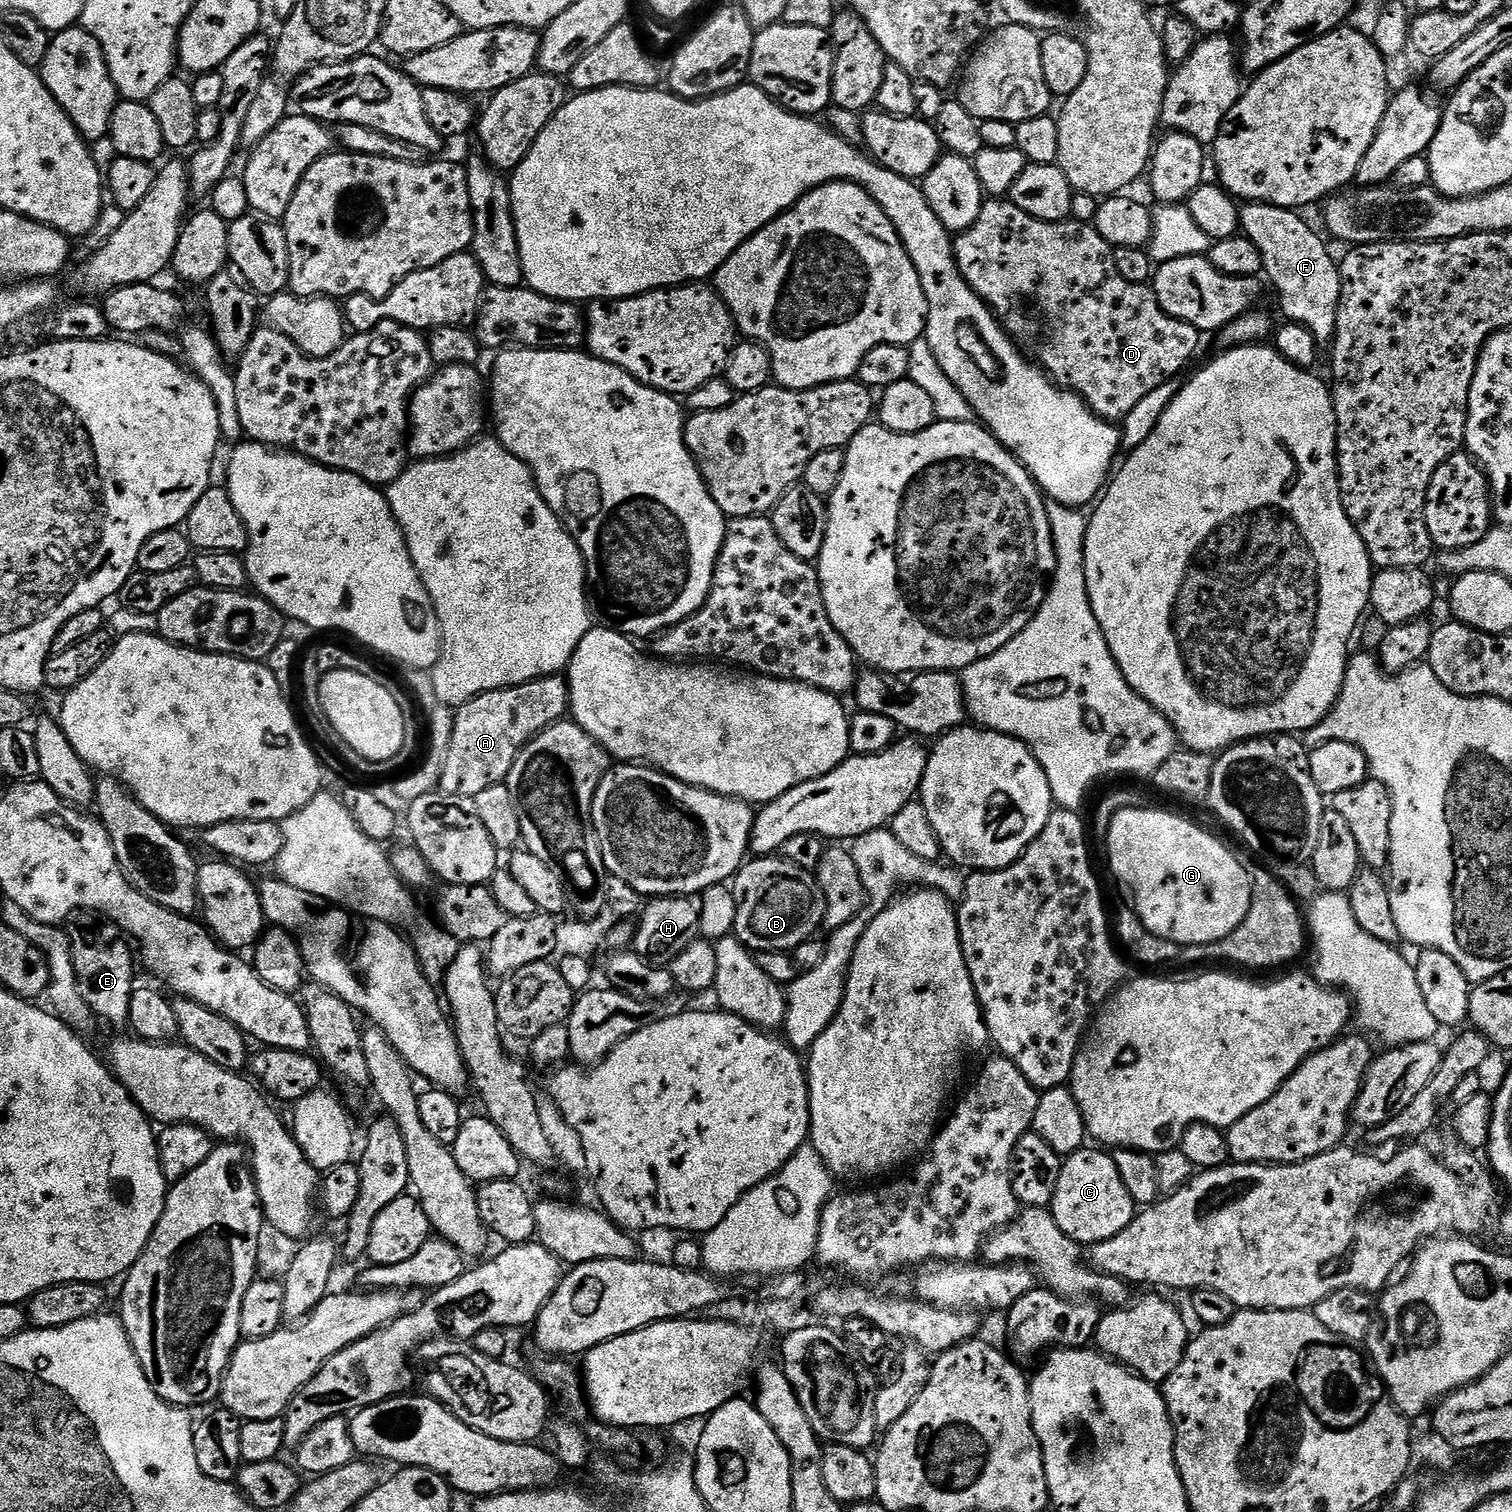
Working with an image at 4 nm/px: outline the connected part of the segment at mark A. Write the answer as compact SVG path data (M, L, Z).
M560 674L544 676L541 680L531 680L525 684L490 690L486 694L475 696L456 712L454 738L450 738L450 754L446 754L446 766L442 770L439 791L475 798L489 786L505 783L520 751L539 732L546 730L556 721L565 719L568 711L568 681Z

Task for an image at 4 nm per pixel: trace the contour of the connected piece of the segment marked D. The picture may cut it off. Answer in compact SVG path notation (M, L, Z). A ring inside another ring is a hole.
M992 198L985 202L974 226L970 226L967 232L959 233L954 240L956 265L962 278L992 309L1005 332L1016 341L1016 347L1021 350L1027 349L1031 359L1043 368L1059 387L1081 396L1097 416L1109 422L1120 422L1126 414L1130 414L1130 410L1134 410L1134 406L1138 406L1138 402L1142 402L1142 398L1146 398L1146 394L1150 394L1150 390L1158 390L1158 386L1162 386L1167 380L1179 377L1179 372L1195 358L1196 351L1200 348L1202 334L1194 326L1163 312L1160 303L1156 301L1155 287L1126 282L1126 278L1118 274L1118 266L1114 266L1112 250L1112 245L1106 242L1106 238L1102 238L1102 234L1098 234L1098 230L1092 224L1082 224L1079 220L1071 218L1058 222L1039 220L1028 216L1026 210L1018 210L1016 204L1004 198Z

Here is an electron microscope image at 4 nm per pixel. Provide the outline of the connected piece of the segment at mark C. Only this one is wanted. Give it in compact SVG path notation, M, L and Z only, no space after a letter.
M1085 1146L1063 1157L1058 1186L1050 1205L1058 1226L1081 1246L1091 1246L1122 1234L1138 1211L1138 1205L1130 1198L1130 1190L1126 1190L1126 1182L1122 1182L1122 1174L1118 1174L1118 1166L1114 1166L1114 1158L1096 1148Z

